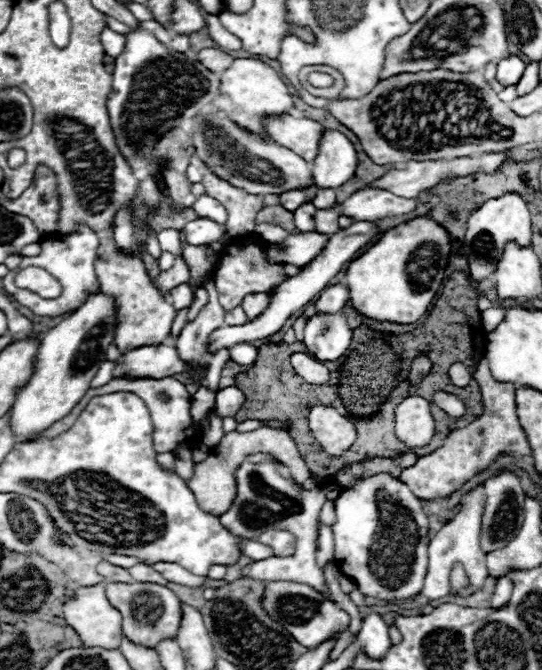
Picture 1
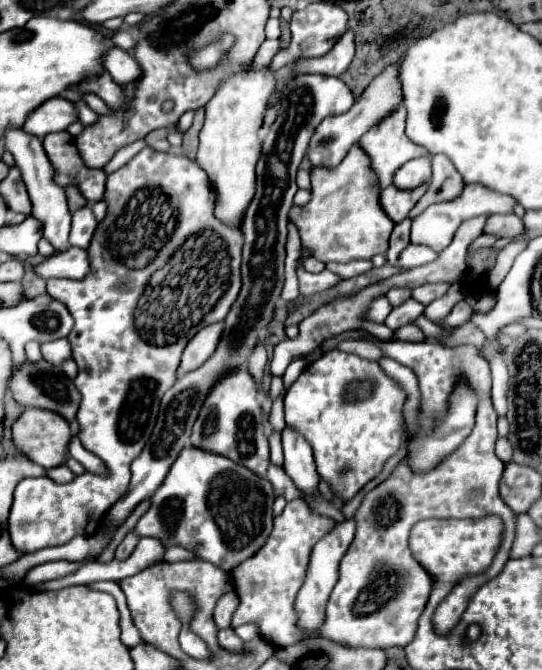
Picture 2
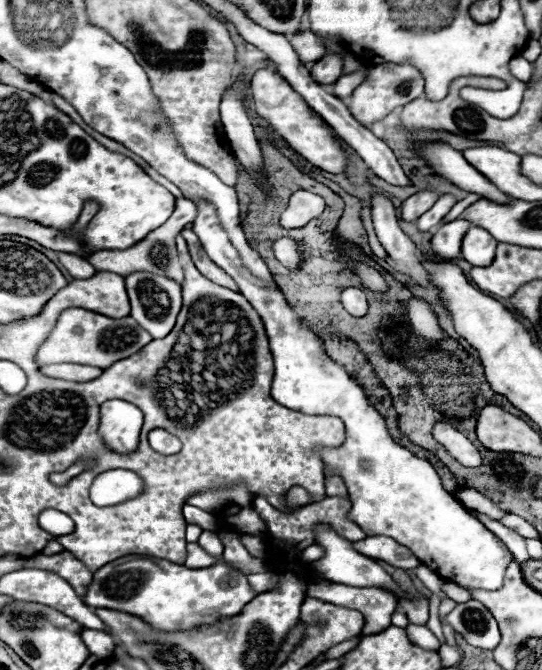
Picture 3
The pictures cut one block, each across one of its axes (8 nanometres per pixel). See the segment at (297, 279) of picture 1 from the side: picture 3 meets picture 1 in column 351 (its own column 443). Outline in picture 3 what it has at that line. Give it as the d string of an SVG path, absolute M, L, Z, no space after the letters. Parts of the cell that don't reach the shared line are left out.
M456 218L444 224L432 238L432 254L444 262L456 260L460 256L462 236L468 232L470 222L464 218Z

